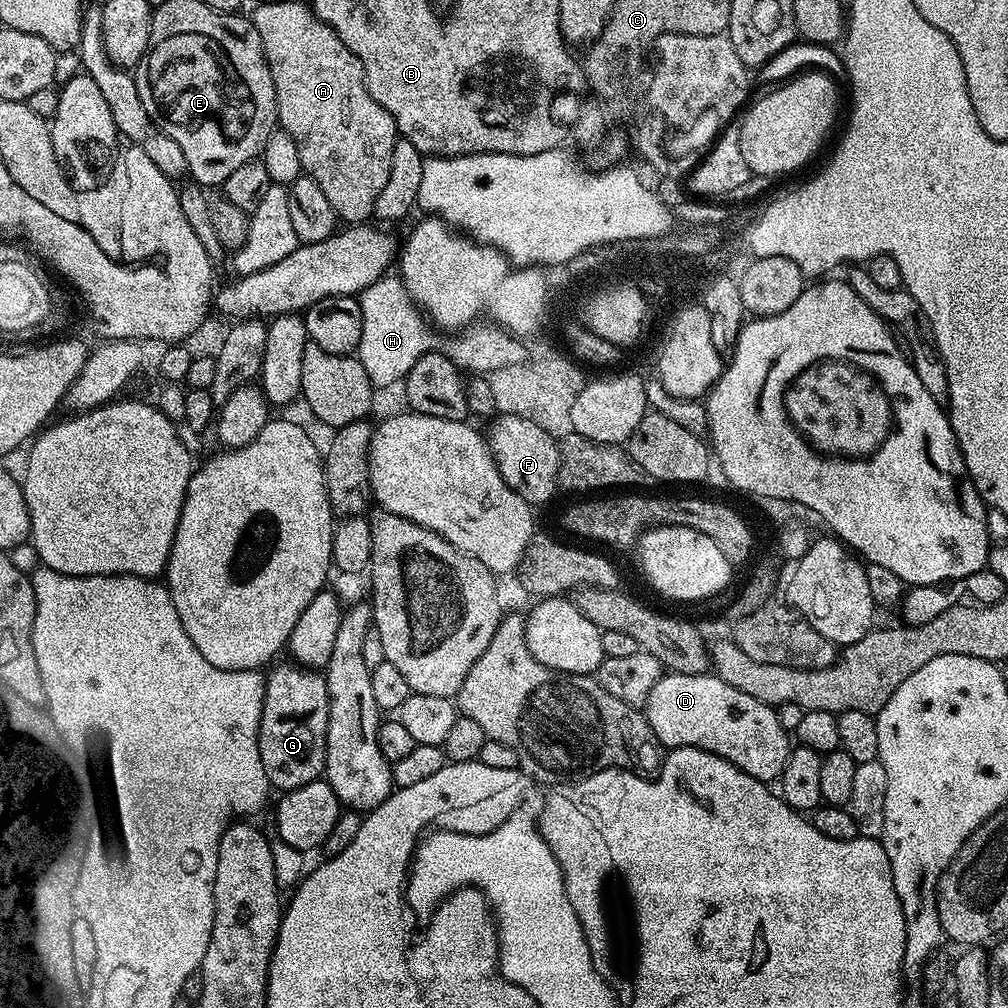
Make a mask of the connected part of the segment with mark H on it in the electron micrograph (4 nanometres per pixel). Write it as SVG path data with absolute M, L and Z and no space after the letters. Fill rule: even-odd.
M396 276L390 277L381 277L378 282L364 288L358 296L362 310L362 338L359 339L356 357L365 367L366 376L370 378L372 386L378 390L401 383L408 375L410 367L414 366L422 354L433 352L439 347L436 336L438 334L427 324L425 317L413 303L412 297L405 290L403 281Z

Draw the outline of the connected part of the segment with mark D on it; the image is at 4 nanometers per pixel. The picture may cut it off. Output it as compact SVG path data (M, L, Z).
M714 674L661 675L654 690L650 690L646 715L665 749L706 750L765 782L779 781L788 761L790 733L782 730L776 708L758 702L758 698L750 698L750 694L742 694L742 690L734 690L730 682L722 682Z

